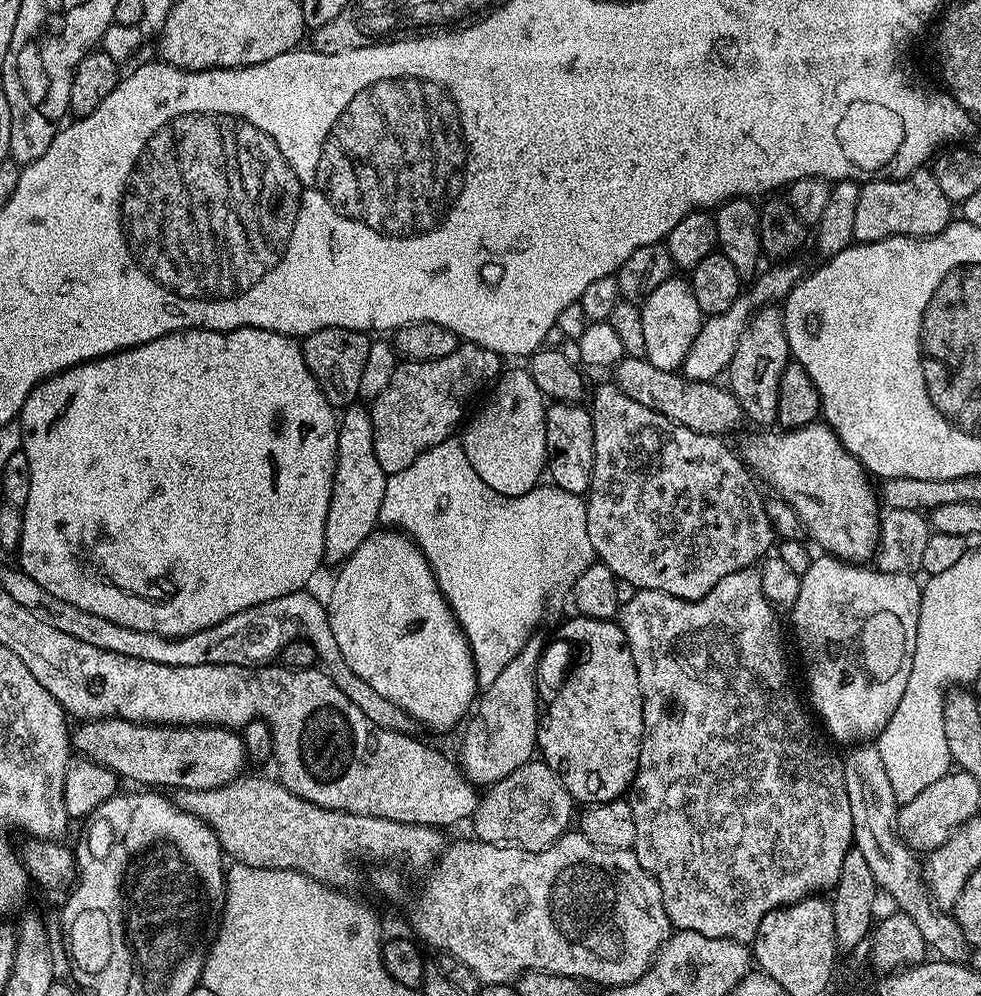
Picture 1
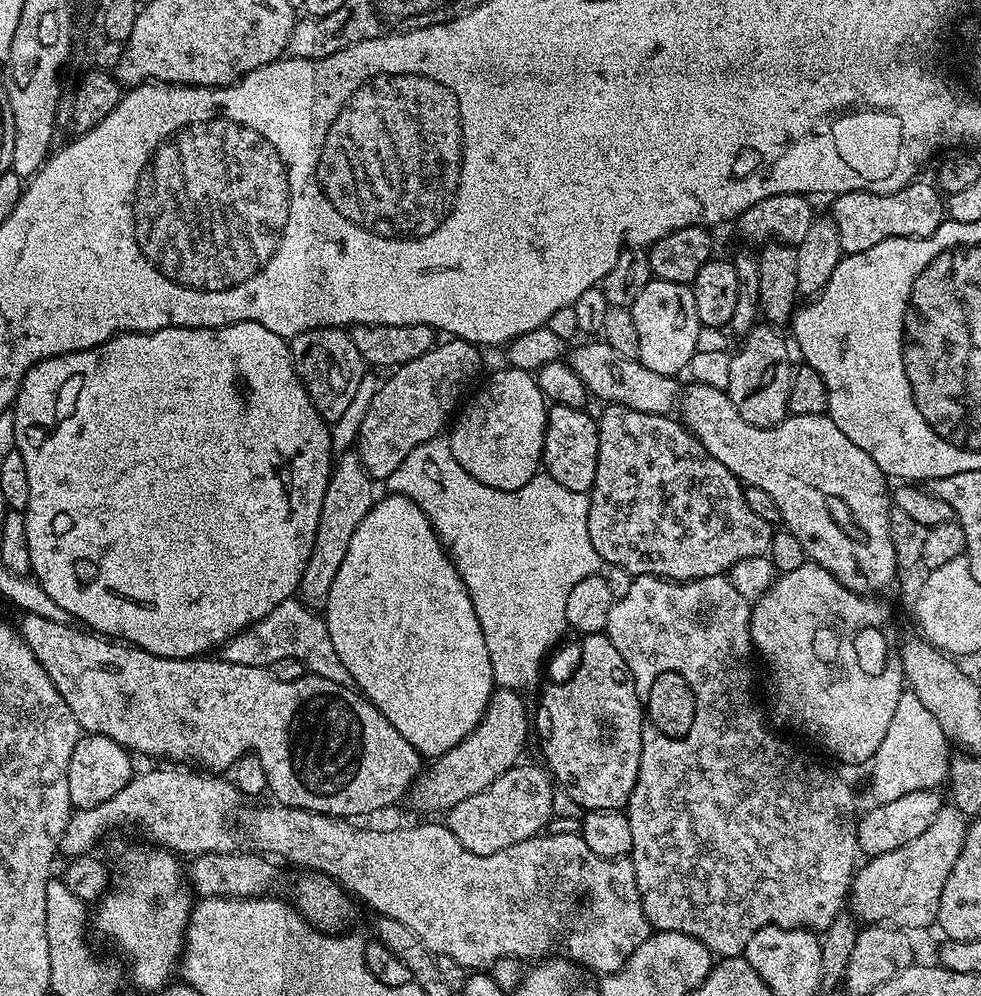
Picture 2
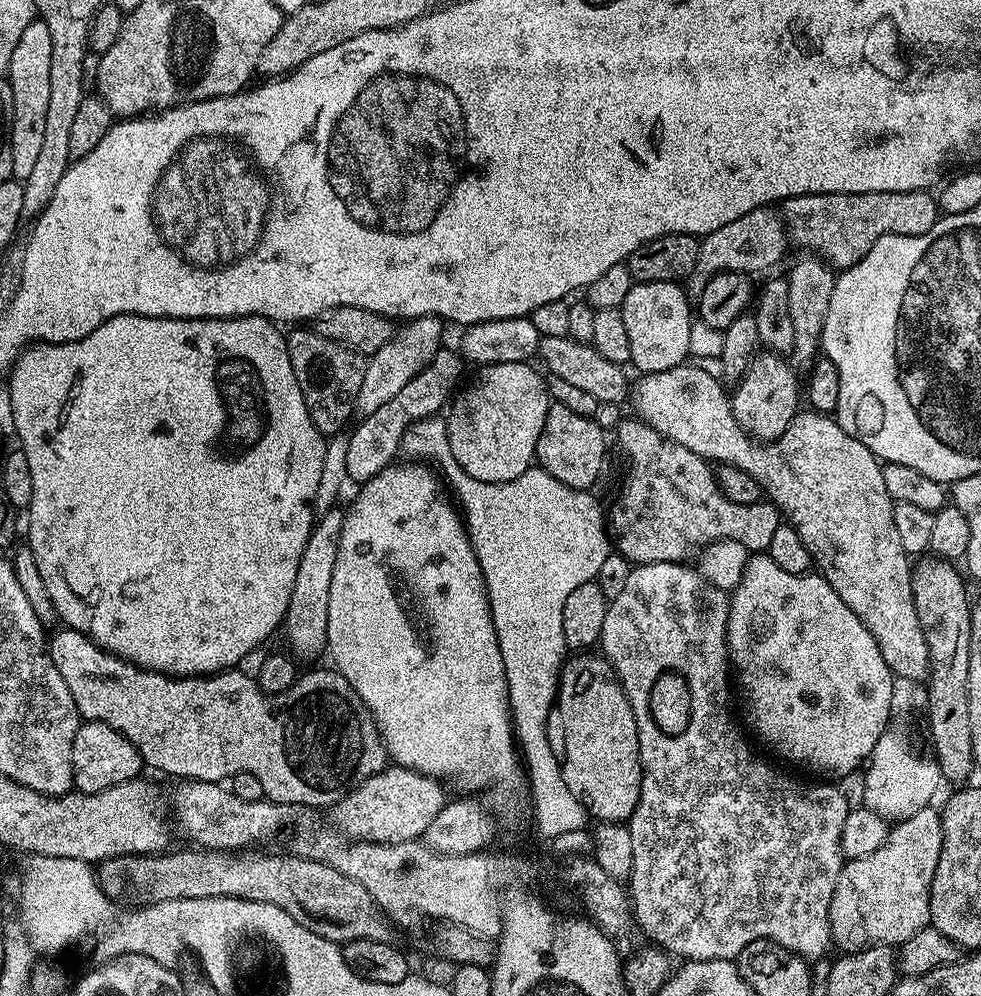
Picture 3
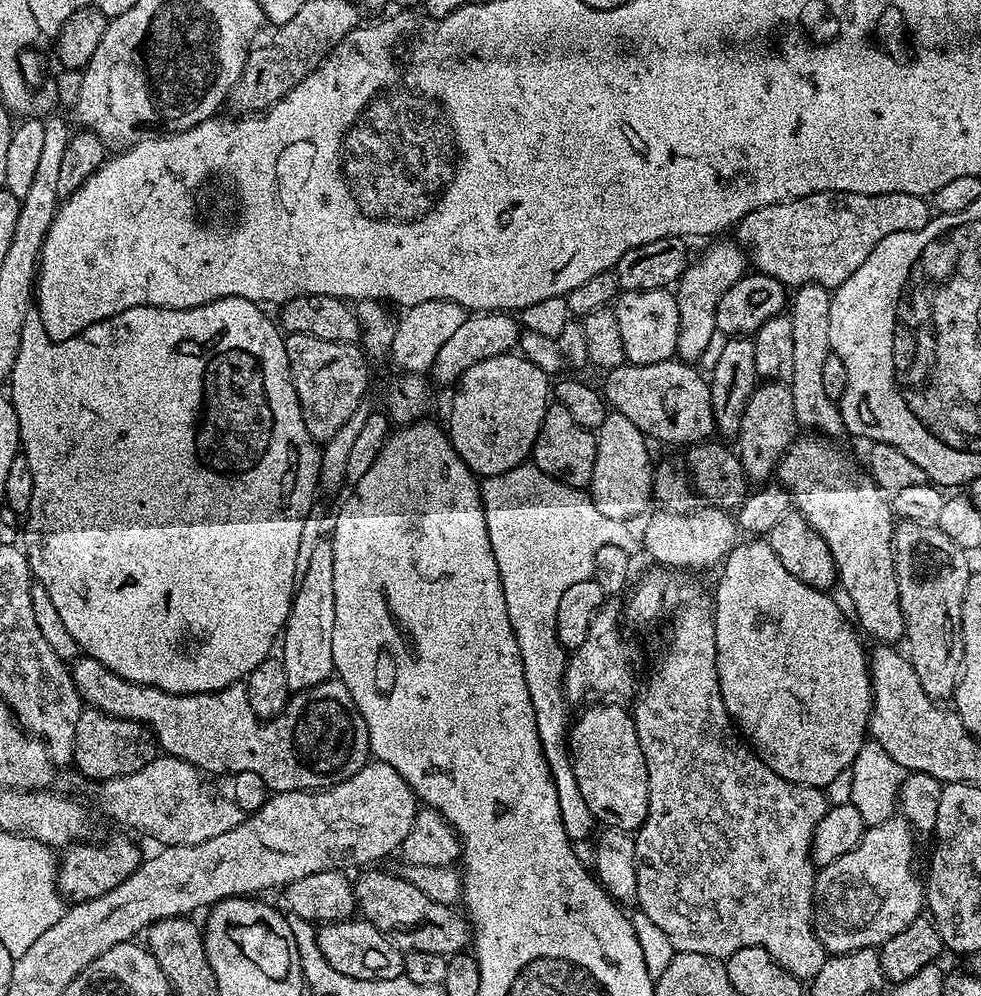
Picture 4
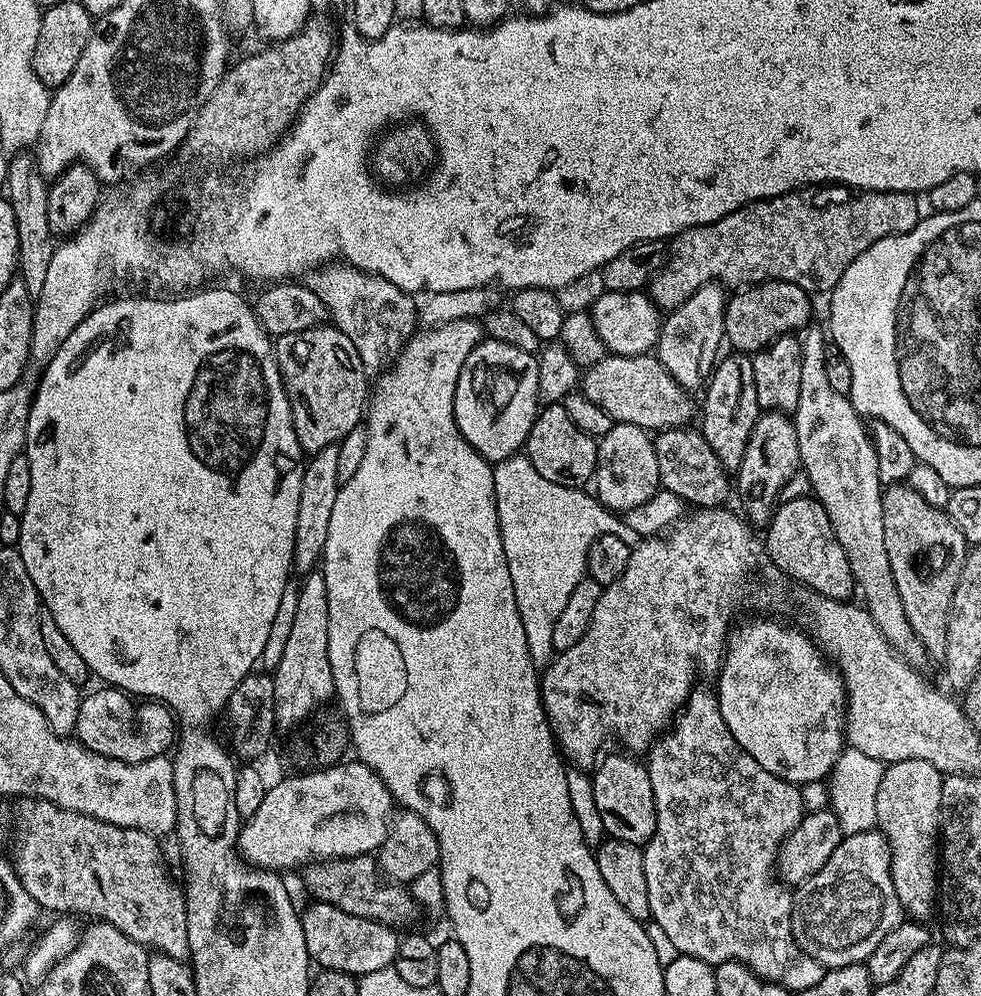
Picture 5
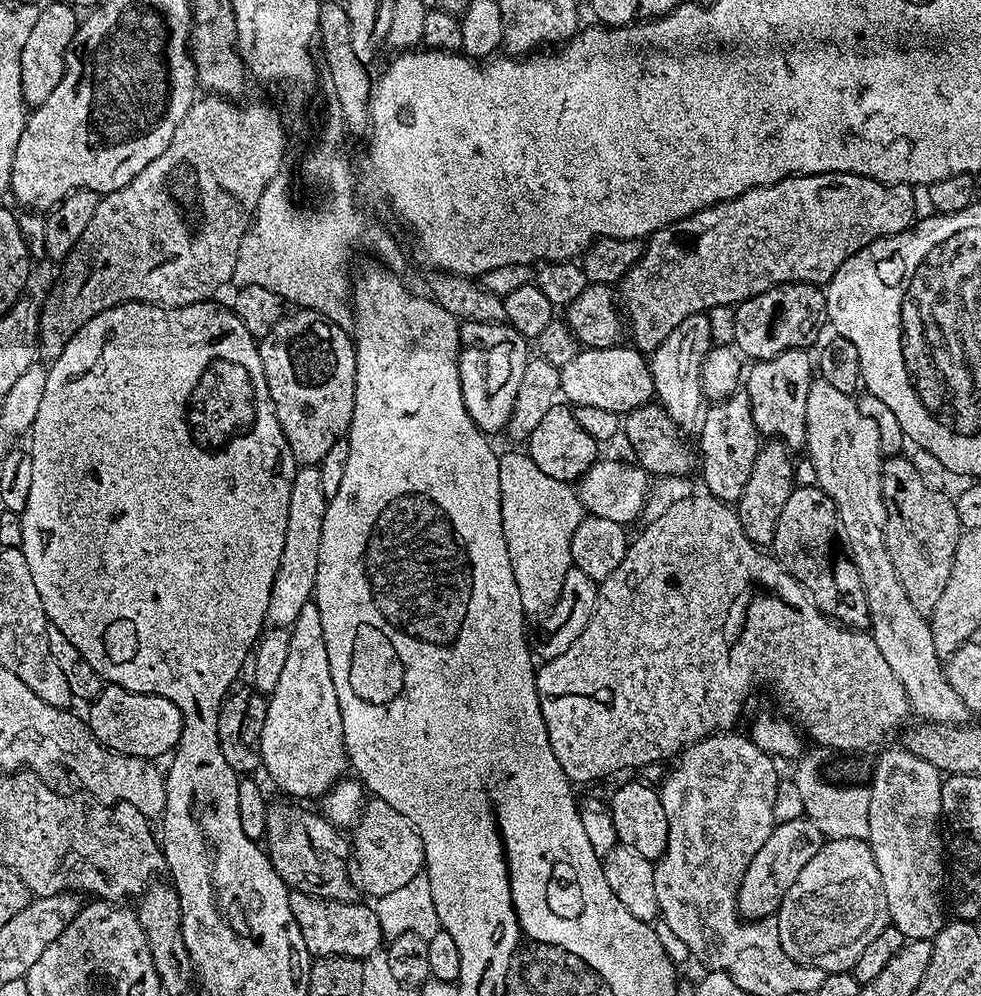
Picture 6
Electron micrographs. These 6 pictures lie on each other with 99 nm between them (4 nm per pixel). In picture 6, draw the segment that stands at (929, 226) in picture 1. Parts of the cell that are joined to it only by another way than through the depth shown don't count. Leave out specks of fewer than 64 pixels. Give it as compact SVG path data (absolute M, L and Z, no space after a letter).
M827 172L817 176L788 176L785 180L768 184L764 188L752 188L738 198L715 204L712 208L704 208L693 216L679 220L671 228L663 228L652 233L651 236L647 237L644 244L644 253L641 254L640 260L624 275L624 279L618 285L618 300L622 305L623 315L626 317L626 332L627 335L628 332L632 335L631 347L645 354L656 352L658 346L662 346L662 342L666 342L667 336L673 332L674 326L678 326L678 322L682 322L682 318L690 318L695 312L707 313L708 308L724 308L727 304L729 306L741 304L743 300L754 298L778 284L799 282L817 286L827 285L833 274L838 270L838 266L842 266L842 262L846 262L846 258L858 254L858 250L870 246L875 240L893 236L912 227L918 216L918 213L916 213L916 196L912 192L915 191L907 184L883 184L874 178L866 178L853 172Z

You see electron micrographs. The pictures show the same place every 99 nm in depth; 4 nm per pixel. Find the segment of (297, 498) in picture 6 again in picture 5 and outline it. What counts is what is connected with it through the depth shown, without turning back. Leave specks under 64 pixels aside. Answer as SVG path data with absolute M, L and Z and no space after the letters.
M331 444L307 457L302 474L302 494L298 497L298 518L294 538L292 567L297 573L307 574L321 563L326 534L330 534L330 514L340 493L338 478L338 447Z

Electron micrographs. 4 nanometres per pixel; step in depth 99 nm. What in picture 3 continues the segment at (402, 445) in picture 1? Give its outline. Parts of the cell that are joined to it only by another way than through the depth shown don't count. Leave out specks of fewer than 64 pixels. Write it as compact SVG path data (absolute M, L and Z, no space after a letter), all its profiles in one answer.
M448 346L441 347L430 363L421 372L414 374L414 378L410 378L406 386L402 386L400 393L390 398L390 402L378 406L374 414L363 417L359 421L361 424L353 431L351 429L349 435L346 457L348 480L352 482L357 480L357 485L362 486L370 478L386 470L388 465L401 455L400 443L408 427L415 420L437 415L453 399L457 391L456 383L459 382L464 368L466 369L466 364L459 351L451 352Z

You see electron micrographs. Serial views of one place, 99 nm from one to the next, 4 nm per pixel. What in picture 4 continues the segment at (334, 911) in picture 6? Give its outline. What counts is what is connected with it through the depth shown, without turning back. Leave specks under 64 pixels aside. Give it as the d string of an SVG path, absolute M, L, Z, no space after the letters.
M363 918L321 923L316 928L316 945L322 950L326 962L330 962L334 970L338 970L338 974L346 974L355 980L393 980L404 975L404 953L392 941L387 940L371 922Z

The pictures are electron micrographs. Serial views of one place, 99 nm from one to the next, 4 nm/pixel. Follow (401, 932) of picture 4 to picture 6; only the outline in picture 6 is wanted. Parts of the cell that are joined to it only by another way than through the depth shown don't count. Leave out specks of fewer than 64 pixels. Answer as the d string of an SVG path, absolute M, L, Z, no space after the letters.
M296 802L284 803L288 804L269 803L266 814L266 851L272 859L274 870L278 870L291 891L323 900L355 901L358 888L350 871L349 841L345 837L343 840L336 826L319 811L311 812L308 809L311 807L301 807Z

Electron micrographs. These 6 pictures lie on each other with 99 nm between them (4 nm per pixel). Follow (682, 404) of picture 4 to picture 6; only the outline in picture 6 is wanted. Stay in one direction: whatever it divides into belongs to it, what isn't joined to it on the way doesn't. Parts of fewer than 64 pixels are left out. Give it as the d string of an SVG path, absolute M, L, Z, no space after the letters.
M631 346L584 348L560 368L560 394L572 406L599 406L623 414L653 399L652 369L645 353Z

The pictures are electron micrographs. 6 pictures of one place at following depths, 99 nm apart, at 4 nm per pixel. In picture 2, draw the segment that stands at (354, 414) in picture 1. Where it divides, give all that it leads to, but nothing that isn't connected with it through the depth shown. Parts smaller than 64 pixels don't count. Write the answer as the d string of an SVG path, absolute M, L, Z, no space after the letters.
M359 451L339 453L326 486L326 494L322 498L322 514L318 518L318 530L314 534L314 550L300 579L298 596L305 604L320 606L327 601L330 586L334 586L334 578L338 575L338 566L342 566L342 558L346 558L346 550L350 550L350 538L354 530L358 530L358 522L366 518L373 506L372 487L374 481L364 469Z

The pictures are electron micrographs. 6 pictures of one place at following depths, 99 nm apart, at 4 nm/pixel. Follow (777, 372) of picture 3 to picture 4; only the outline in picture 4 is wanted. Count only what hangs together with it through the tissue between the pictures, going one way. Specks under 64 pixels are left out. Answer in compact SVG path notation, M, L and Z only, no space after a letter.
M784 382L761 383L752 391L750 402L746 402L746 414L742 414L742 426L738 437L738 455L749 481L771 481L780 459L797 436L798 425L791 387Z

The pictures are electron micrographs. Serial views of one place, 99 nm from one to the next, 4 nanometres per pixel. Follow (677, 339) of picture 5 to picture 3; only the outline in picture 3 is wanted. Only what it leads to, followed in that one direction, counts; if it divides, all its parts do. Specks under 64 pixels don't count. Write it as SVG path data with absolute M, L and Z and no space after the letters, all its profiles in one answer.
M772 206L750 210L750 214L742 214L742 218L734 218L734 222L718 226L718 230L700 240L698 266L686 281L687 291L699 294L706 282L710 282L710 278L720 272L756 274L759 268L768 268L778 263L787 248L790 248L790 241L783 215Z

